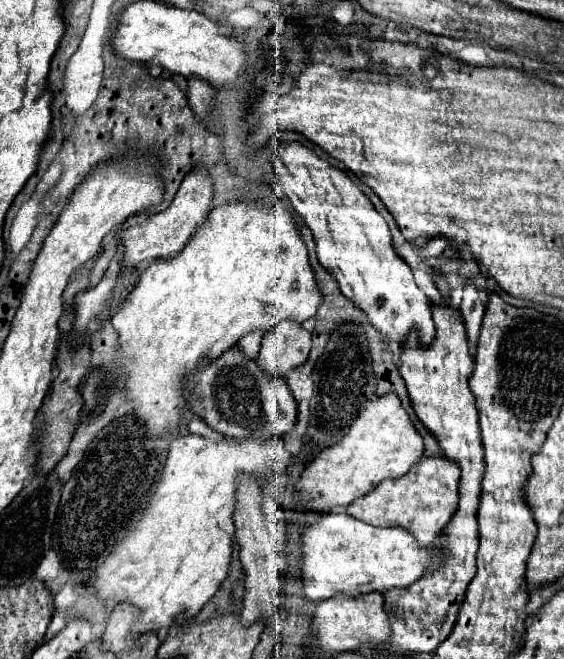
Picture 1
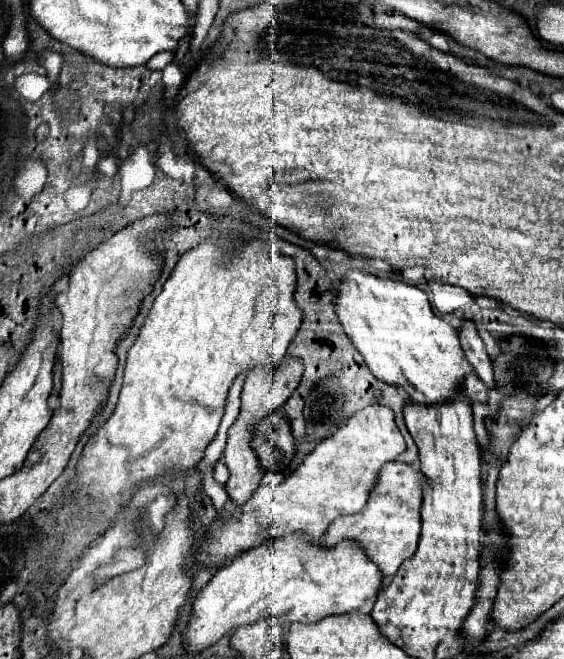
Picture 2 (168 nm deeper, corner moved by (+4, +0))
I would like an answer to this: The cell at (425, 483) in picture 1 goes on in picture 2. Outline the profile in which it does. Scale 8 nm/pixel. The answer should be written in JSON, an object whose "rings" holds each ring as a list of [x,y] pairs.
{"rings":[[[391,461],[379,469],[377,483],[369,493],[365,509],[361,509],[355,515],[335,519],[333,525],[329,525],[321,545],[325,549],[331,549],[341,541],[357,541],[357,545],[365,551],[369,561],[373,561],[379,567],[383,581],[389,581],[397,573],[399,565],[405,559],[413,557],[419,543],[419,531],[421,531],[421,473],[417,473],[413,465]]]}

